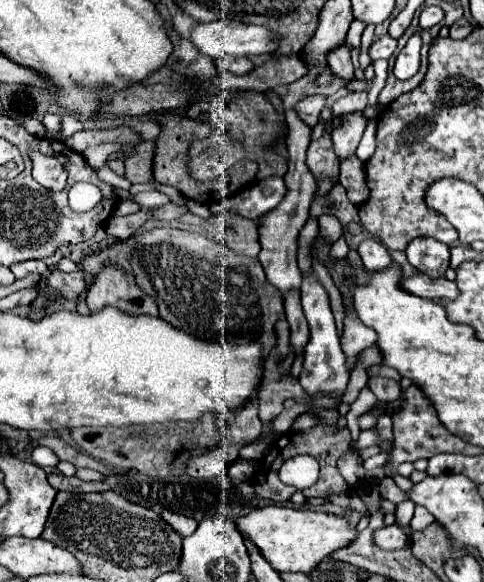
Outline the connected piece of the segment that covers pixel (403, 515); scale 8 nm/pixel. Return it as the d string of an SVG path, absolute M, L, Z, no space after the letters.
M404 501L404 503L400 503L400 505L396 507L396 521L398 521L400 527L408 525L410 519L412 519L412 515L414 515L414 503Z

